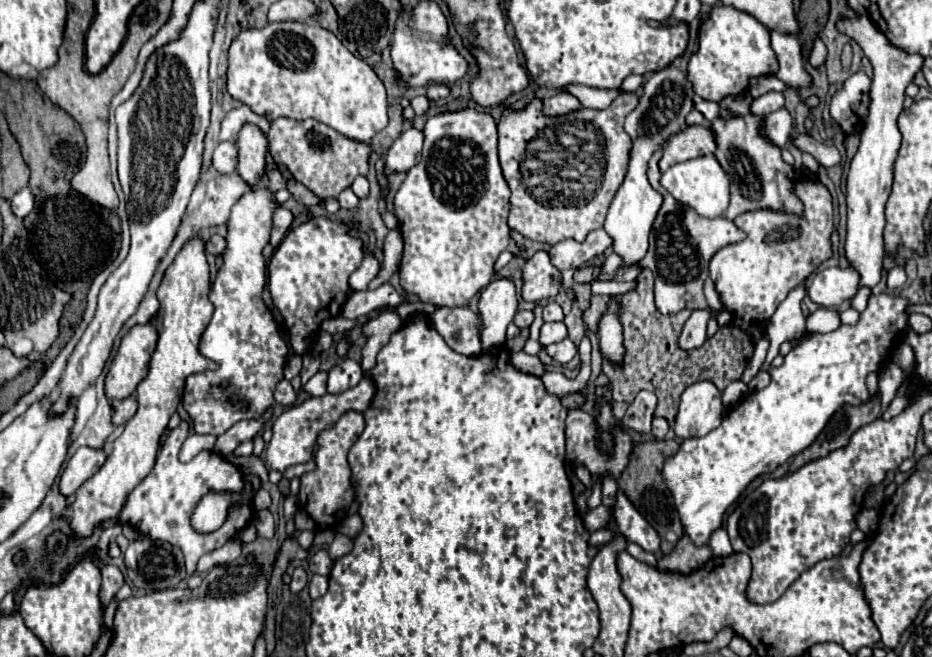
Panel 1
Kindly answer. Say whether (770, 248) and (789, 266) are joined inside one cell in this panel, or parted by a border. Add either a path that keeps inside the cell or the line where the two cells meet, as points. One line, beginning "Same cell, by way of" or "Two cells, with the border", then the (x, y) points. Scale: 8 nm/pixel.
Same cell, by way of (786, 252)

